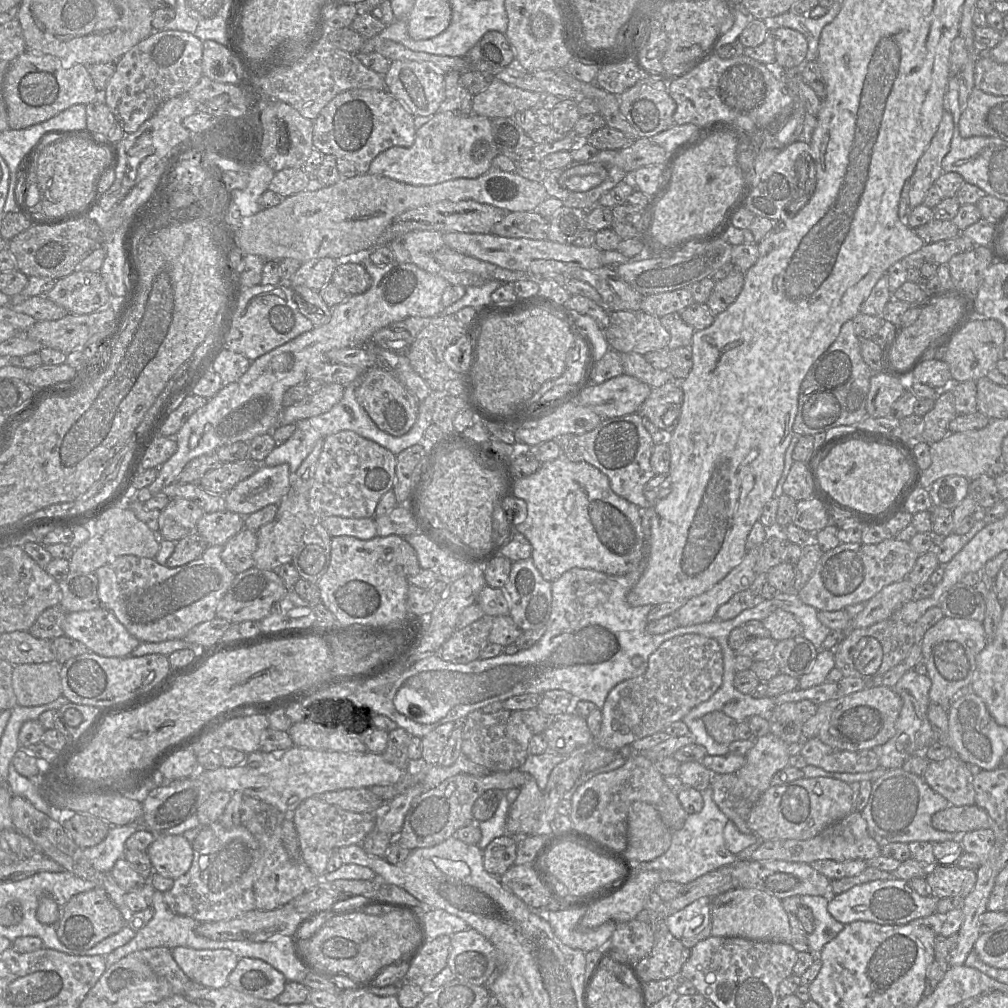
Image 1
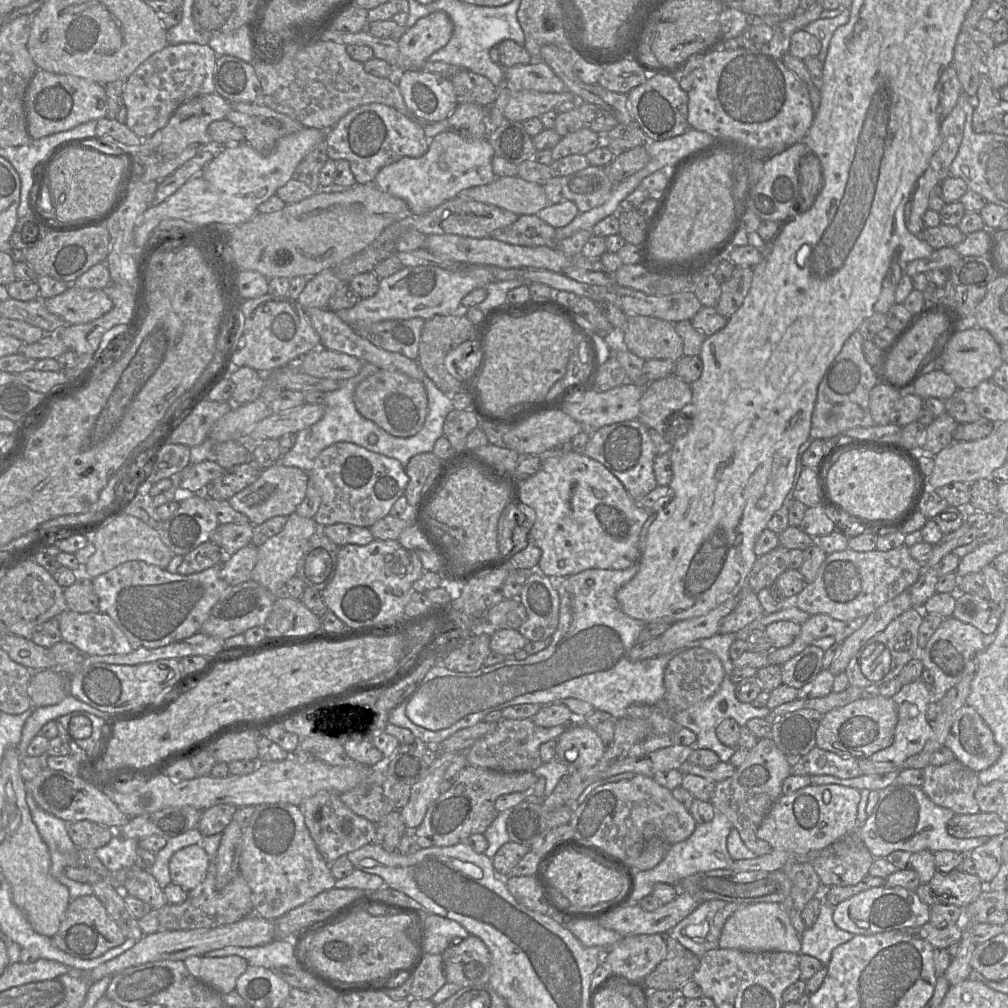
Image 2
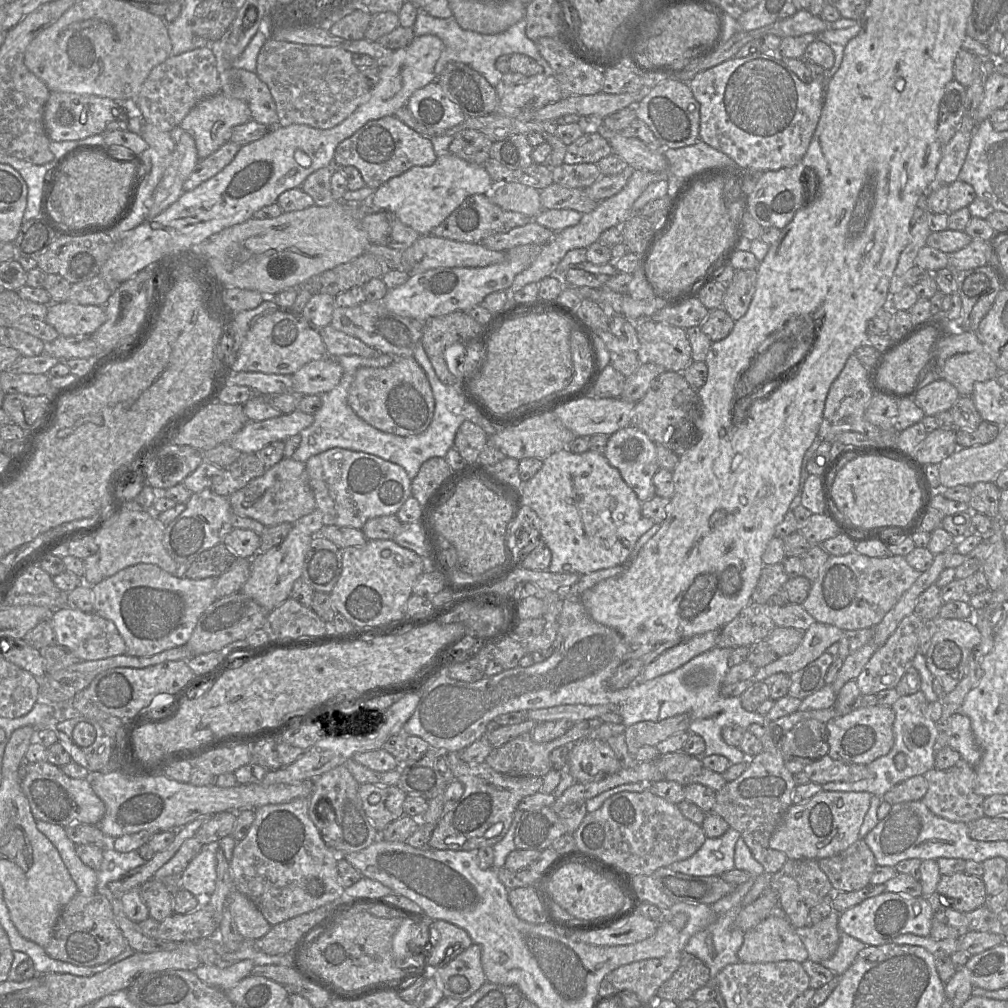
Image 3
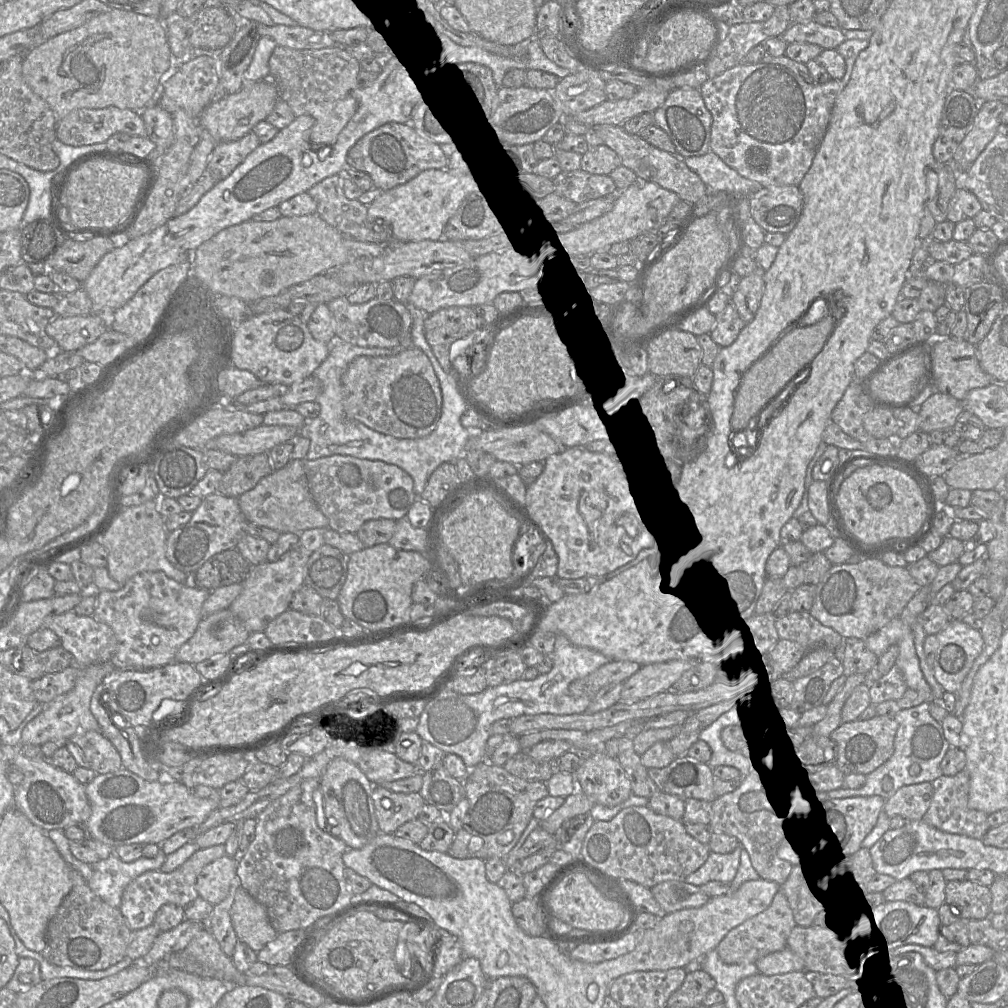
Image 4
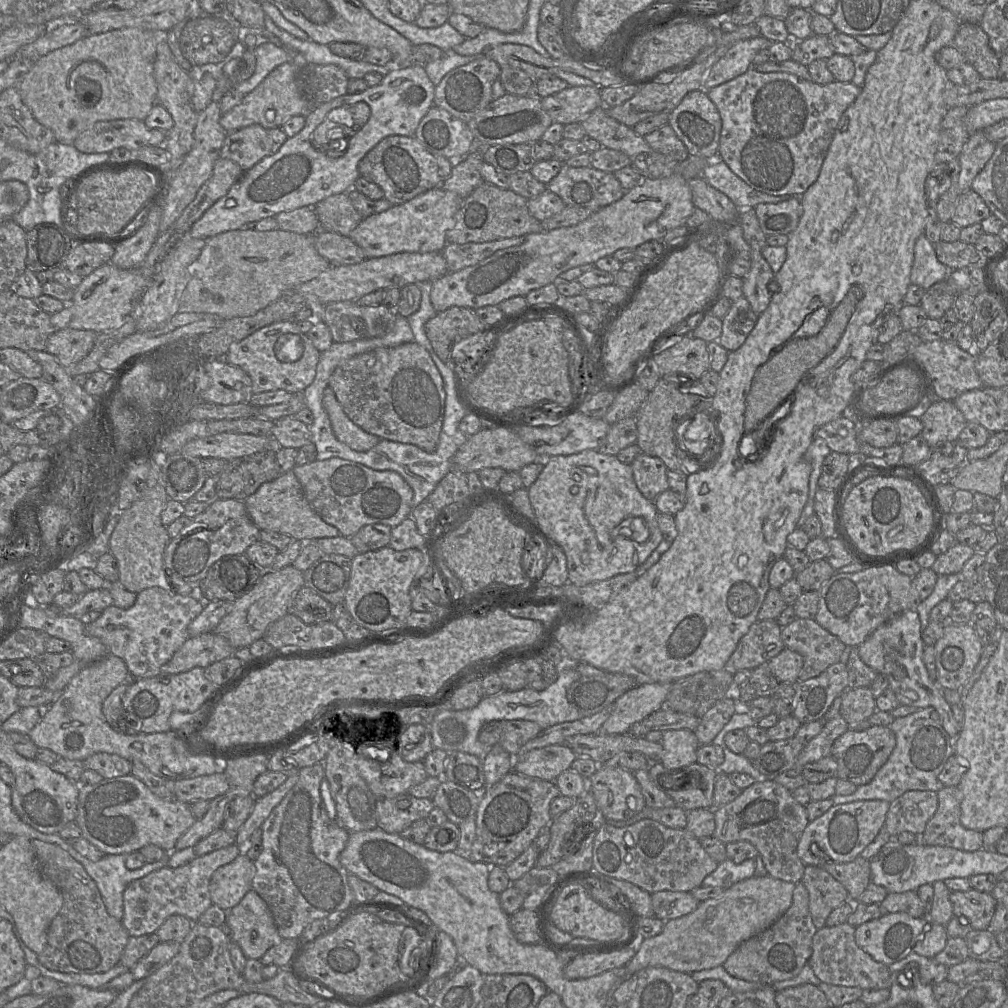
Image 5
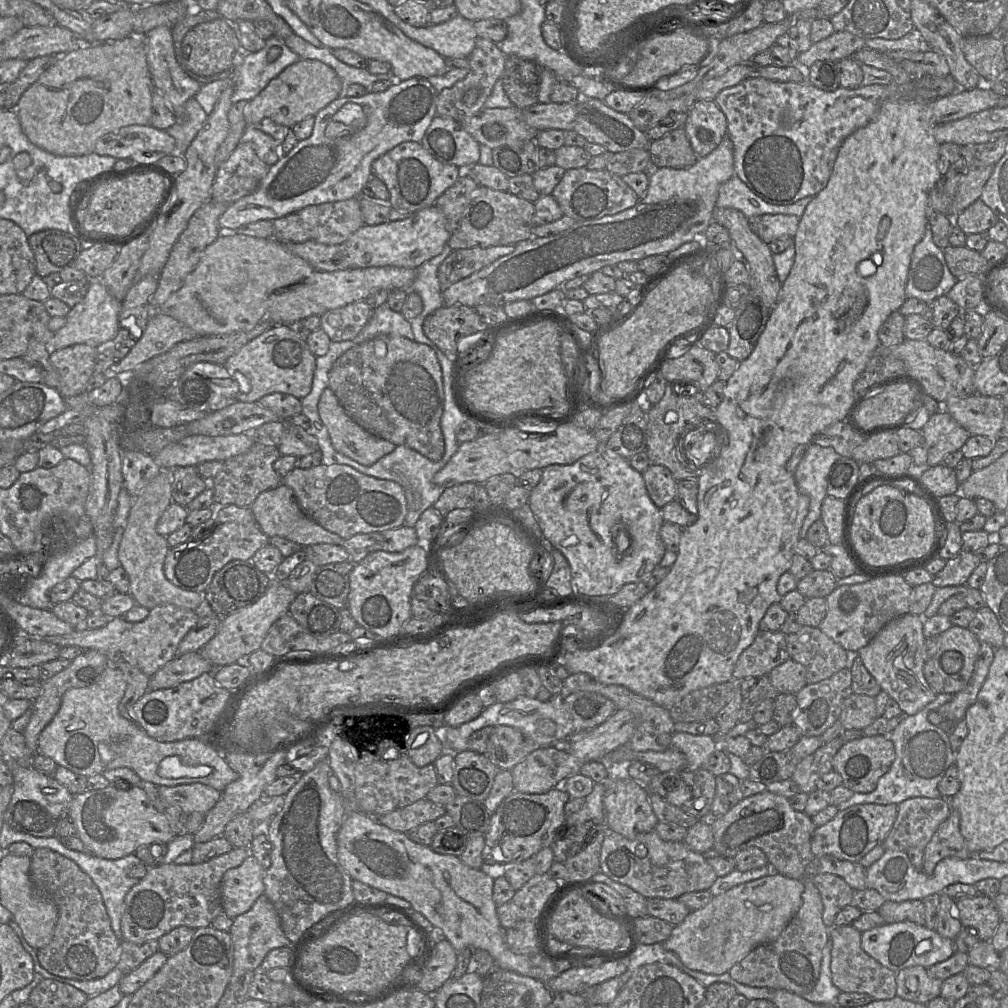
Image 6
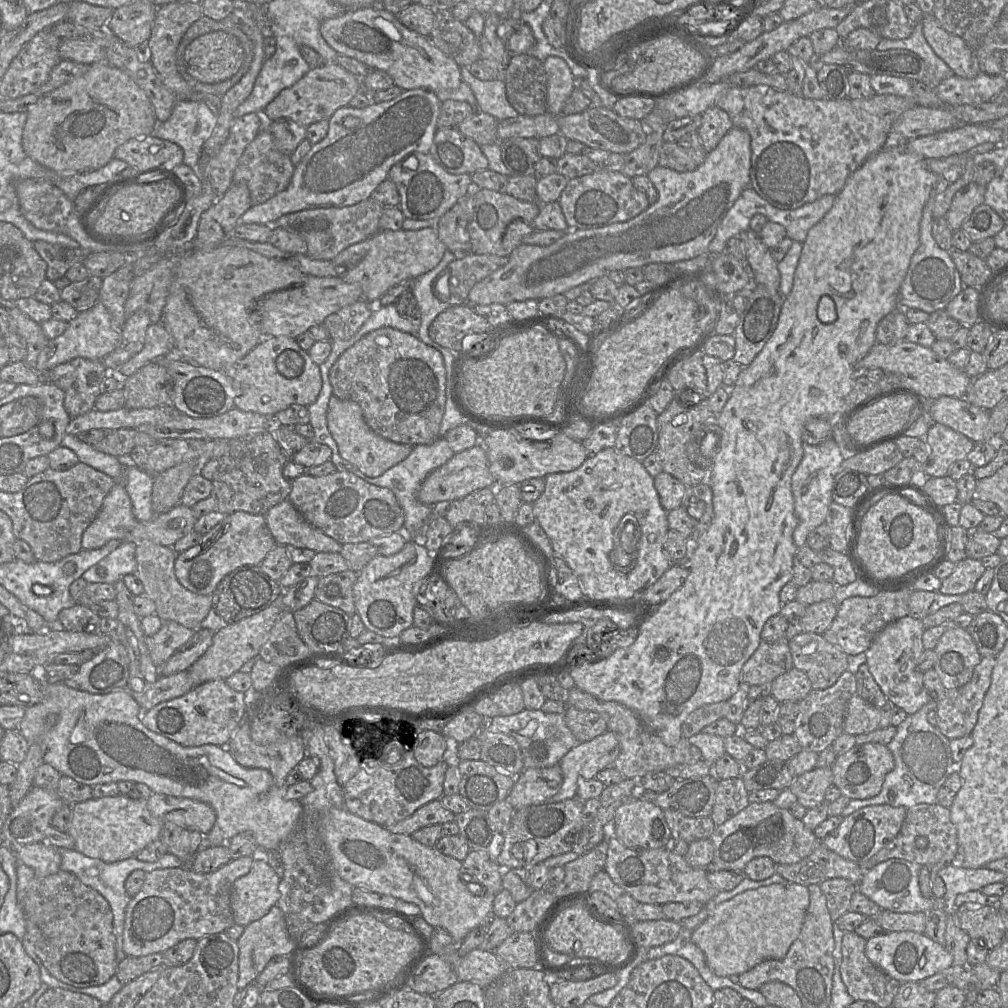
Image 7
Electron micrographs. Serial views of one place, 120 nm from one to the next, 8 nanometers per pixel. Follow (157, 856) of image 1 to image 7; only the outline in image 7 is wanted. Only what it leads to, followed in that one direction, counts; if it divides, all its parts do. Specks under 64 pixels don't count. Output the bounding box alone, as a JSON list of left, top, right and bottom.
[231,860,280,927]

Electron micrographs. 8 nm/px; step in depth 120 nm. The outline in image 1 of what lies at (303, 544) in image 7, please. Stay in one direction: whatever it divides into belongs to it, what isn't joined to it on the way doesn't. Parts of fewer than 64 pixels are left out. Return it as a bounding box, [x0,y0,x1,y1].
[224,464,291,516]

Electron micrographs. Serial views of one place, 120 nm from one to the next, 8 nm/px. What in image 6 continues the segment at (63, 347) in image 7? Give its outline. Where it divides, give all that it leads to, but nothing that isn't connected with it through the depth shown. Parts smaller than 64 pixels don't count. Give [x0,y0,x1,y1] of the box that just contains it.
[50,279,121,351]

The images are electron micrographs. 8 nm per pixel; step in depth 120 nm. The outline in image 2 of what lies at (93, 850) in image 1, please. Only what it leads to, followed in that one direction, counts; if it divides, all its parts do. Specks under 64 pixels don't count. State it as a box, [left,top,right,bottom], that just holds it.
[95,828,138,872]

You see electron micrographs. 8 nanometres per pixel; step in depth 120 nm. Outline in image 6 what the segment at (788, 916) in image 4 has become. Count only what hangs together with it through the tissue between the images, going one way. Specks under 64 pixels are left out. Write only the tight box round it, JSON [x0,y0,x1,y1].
[729,878,829,996]

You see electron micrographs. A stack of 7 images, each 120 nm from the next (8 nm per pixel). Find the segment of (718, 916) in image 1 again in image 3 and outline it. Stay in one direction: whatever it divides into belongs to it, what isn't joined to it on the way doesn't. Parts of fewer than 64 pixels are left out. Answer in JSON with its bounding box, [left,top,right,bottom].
[738,915,808,964]

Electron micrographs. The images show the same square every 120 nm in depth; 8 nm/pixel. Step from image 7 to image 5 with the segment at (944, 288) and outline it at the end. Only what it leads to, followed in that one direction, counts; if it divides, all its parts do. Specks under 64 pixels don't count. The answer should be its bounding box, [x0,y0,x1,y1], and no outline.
[910,234,950,290]

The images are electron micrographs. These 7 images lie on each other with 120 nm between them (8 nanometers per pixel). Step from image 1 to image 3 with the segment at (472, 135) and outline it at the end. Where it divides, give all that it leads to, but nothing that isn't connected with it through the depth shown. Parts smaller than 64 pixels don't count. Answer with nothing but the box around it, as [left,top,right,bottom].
[372,152,492,236]

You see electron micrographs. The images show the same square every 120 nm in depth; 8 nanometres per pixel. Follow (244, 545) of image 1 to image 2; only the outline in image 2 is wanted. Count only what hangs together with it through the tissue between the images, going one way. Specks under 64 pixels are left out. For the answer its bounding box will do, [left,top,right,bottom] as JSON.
[221,543,258,586]

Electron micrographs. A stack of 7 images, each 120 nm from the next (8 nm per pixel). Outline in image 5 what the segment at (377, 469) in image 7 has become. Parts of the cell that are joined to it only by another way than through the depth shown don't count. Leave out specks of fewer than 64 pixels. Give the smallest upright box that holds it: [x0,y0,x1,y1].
[322,386,381,452]

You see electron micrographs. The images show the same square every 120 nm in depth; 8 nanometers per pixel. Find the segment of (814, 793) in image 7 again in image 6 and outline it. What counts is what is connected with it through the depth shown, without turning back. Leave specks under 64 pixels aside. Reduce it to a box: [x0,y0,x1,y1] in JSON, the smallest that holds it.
[791,737,844,794]

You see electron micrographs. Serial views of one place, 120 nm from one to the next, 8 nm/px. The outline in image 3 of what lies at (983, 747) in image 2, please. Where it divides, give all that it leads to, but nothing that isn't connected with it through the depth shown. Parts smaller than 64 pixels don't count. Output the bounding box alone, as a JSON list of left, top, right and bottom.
[943,712,980,767]

